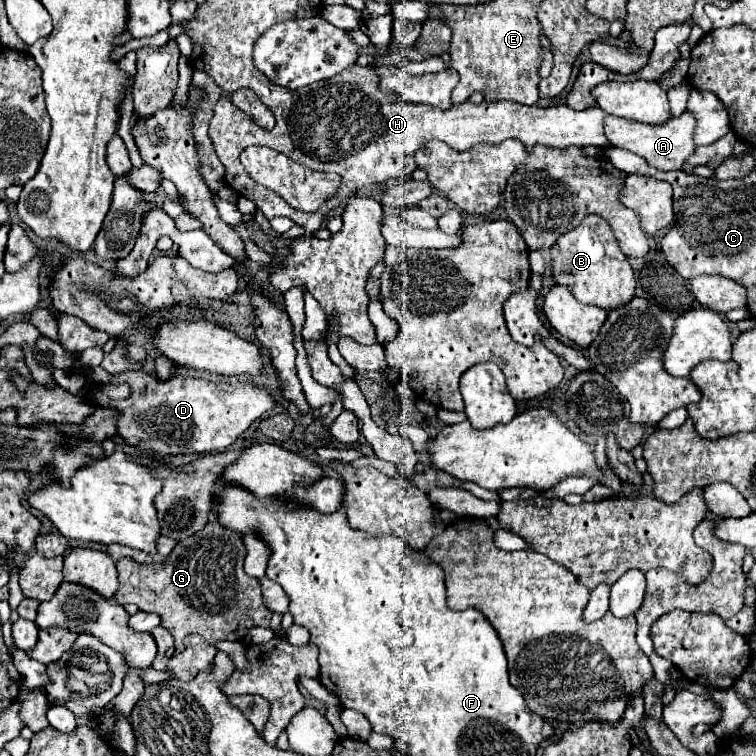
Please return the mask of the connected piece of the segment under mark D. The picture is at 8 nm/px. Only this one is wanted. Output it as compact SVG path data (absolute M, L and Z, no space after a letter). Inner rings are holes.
M121 372L107 384L129 384L129 398L115 402L101 392L93 392L89 402L95 408L117 410L117 436L121 436L125 444L147 450L157 458L223 452L251 426L253 420L275 406L275 400L265 388L255 388L245 382L209 382L191 376L173 376L163 382L147 372Z

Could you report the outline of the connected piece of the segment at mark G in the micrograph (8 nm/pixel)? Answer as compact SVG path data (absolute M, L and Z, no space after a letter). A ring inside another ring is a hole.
M217 520L203 530L177 542L163 562L137 564L131 558L117 560L119 590L115 602L135 604L143 612L155 612L175 640L175 652L181 652L187 634L201 634L209 644L219 640L243 640L253 626L269 628L271 610L265 608L261 586L243 570L245 546L237 532L219 526Z

